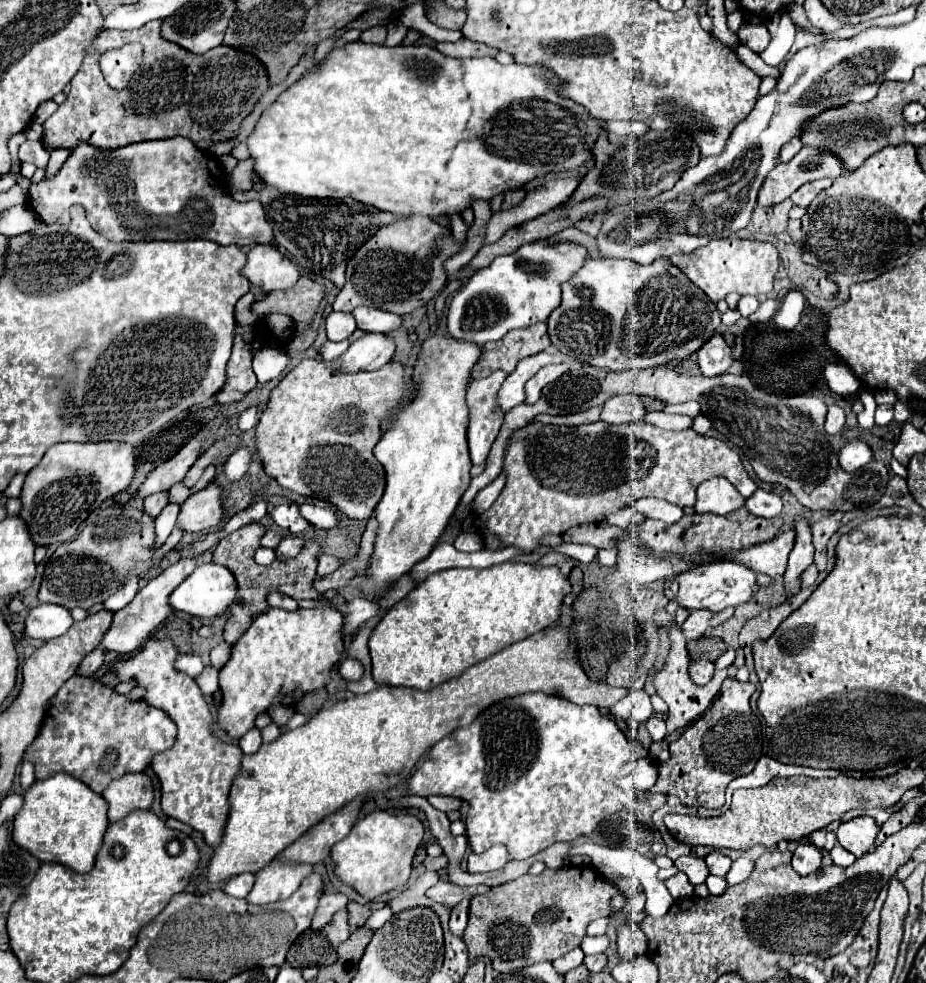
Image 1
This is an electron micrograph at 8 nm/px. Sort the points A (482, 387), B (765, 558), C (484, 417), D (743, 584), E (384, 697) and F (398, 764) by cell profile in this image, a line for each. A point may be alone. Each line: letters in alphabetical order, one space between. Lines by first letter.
A C
B
D
E F

